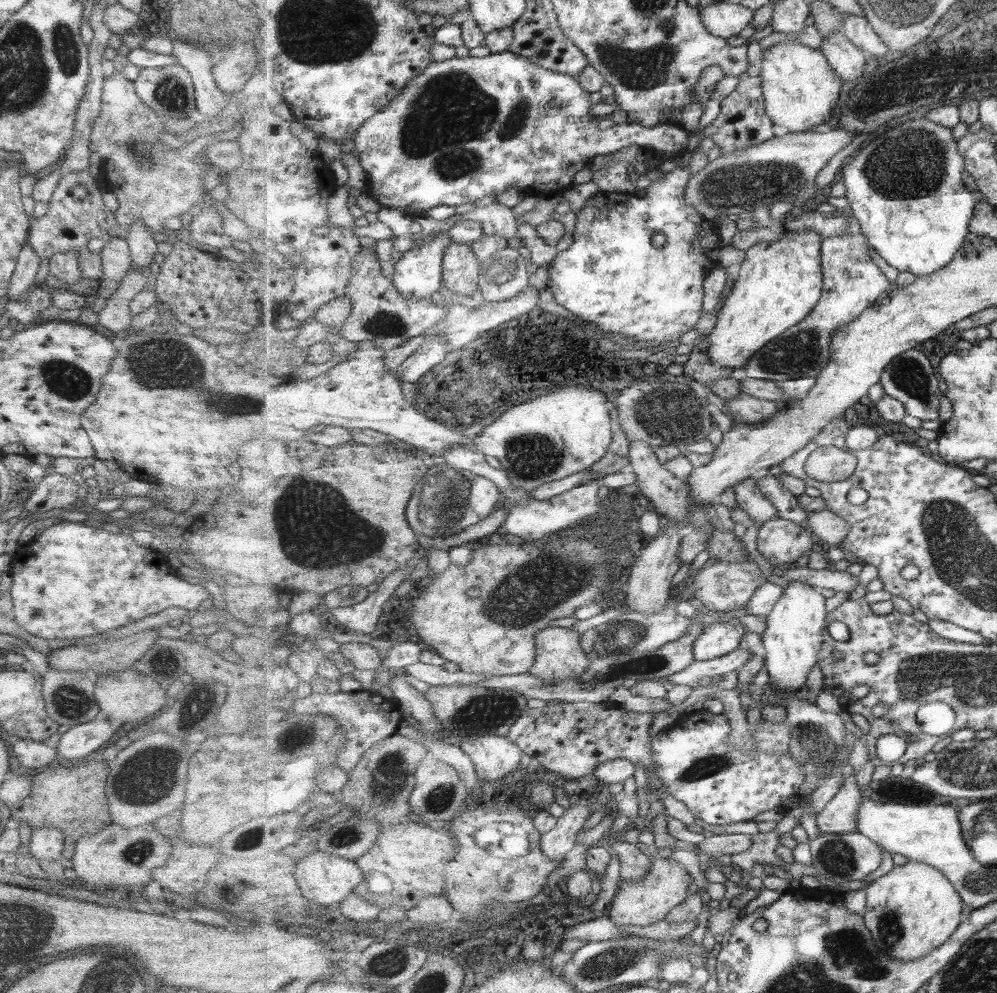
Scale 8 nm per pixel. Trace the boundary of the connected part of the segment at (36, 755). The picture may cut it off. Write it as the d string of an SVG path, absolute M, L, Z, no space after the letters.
M17 739L11 743L11 757L15 757L17 764L33 771L43 770L57 761L56 752L46 742Z

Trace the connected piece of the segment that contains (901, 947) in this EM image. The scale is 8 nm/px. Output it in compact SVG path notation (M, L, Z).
M907 860L905 865L893 867L885 876L865 886L865 891L867 899L863 918L871 929L875 944L880 951L890 953L895 960L903 962L925 958L936 948L947 943L963 922L962 912L967 907L958 889L943 875L943 872L919 861Z

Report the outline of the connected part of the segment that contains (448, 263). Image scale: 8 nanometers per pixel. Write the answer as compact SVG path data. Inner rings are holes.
M449 243L445 252L442 282L457 294L473 296L479 288L479 259L471 245Z

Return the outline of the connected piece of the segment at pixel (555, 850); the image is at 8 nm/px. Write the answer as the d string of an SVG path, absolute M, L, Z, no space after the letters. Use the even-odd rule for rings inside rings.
M579 799L577 804L571 804L565 809L563 815L557 819L557 823L551 831L547 831L542 835L542 851L551 860L564 861L565 856L575 848L575 843L578 842L578 836L584 830L585 820L589 816L589 812L587 811L589 810L589 806L591 806L589 799Z

